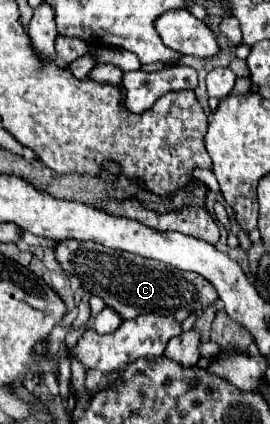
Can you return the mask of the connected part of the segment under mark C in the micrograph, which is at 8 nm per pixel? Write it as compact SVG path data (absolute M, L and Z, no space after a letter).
M58 242L56 256L68 278L76 276L86 292L98 294L106 302L106 306L114 308L122 318L134 318L138 314L156 312L162 316L174 316L182 322L192 312L204 310L218 298L214 286L196 272L184 272L160 260L118 252L112 248L98 246L94 242Z

